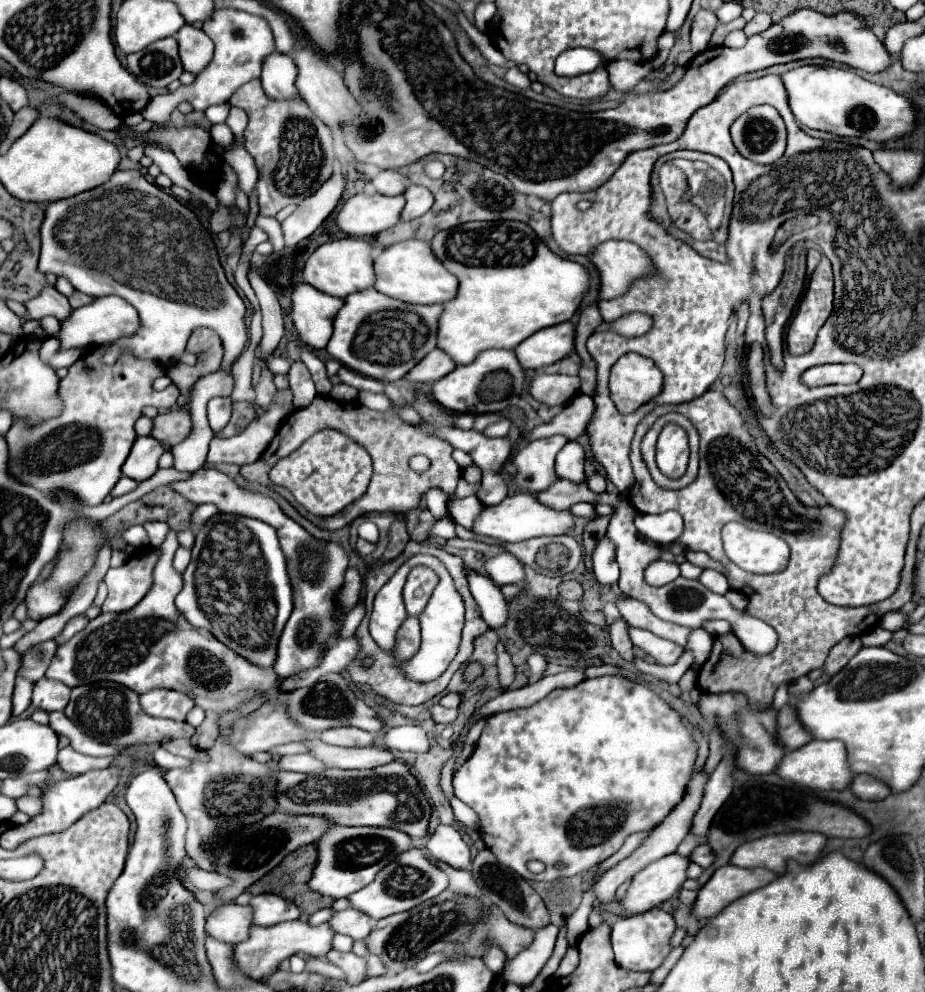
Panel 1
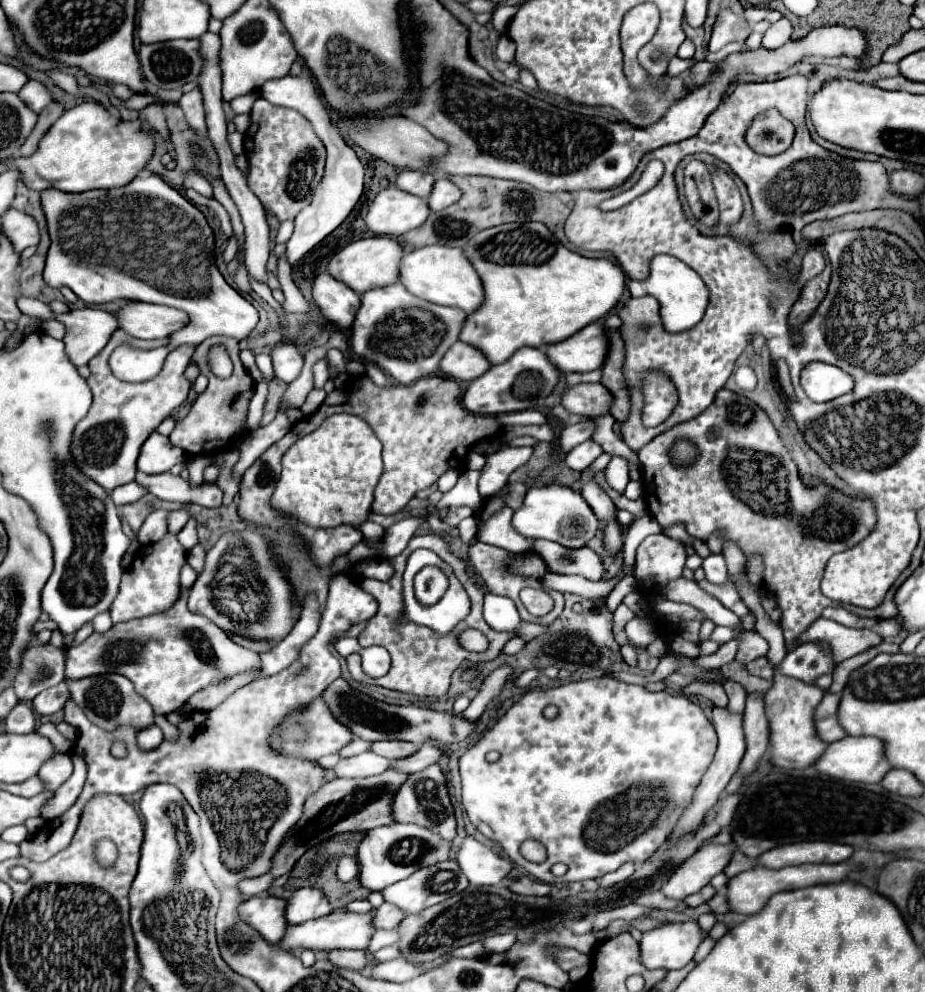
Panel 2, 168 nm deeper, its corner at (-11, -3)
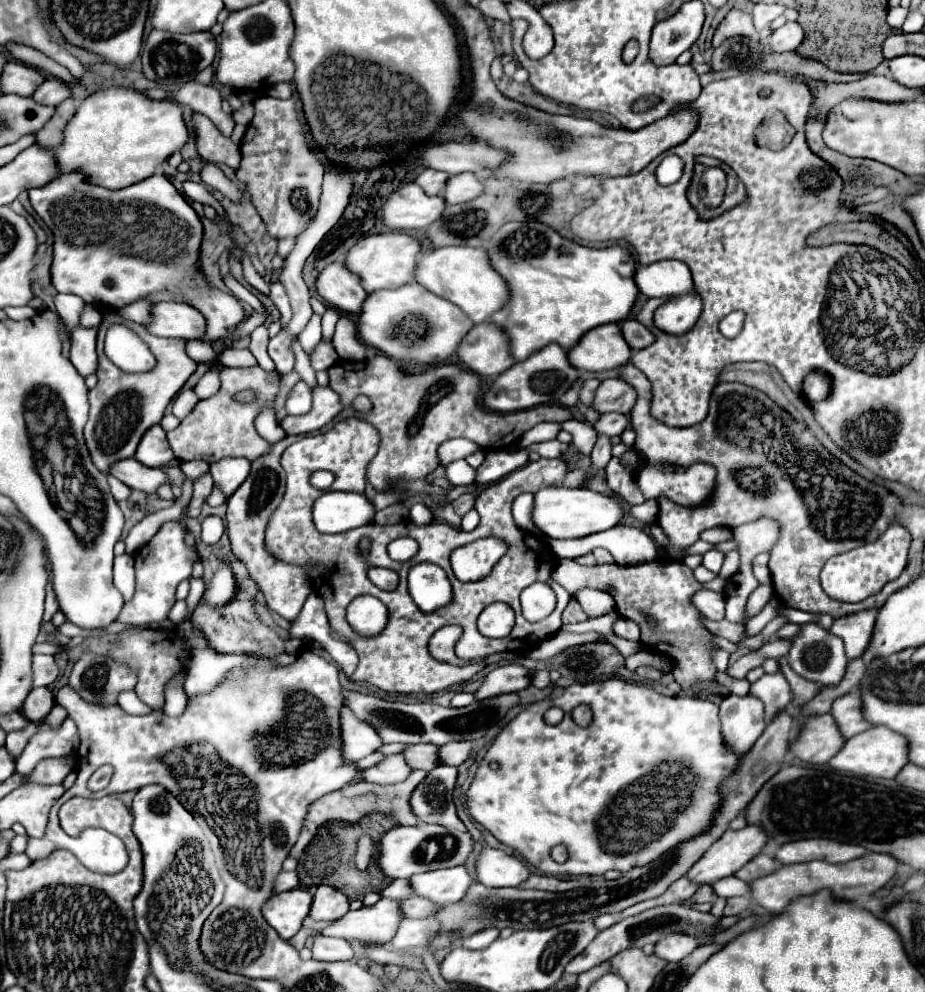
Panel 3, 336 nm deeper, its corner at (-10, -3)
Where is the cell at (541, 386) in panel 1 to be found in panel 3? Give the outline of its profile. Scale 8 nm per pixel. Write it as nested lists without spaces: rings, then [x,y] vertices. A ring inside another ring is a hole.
[[[605,379],[601,381],[599,389],[595,391],[593,397],[593,409],[597,413],[623,413],[627,415],[633,407],[633,399],[637,395],[633,393],[633,387],[627,387],[625,381],[621,379]]]

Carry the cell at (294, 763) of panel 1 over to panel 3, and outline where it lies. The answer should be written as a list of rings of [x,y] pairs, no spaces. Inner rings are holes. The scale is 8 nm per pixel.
[[[387,755],[377,765],[363,769],[363,779],[371,783],[399,783],[409,775],[409,765],[399,755]]]

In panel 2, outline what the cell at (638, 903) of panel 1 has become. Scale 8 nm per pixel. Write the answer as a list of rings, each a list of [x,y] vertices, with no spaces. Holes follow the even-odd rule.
[[[708,843],[704,845],[694,857],[690,857],[674,875],[666,881],[662,887],[662,893],[672,899],[684,899],[692,893],[698,893],[704,885],[710,883],[710,879],[718,873],[722,873],[736,851],[734,843],[720,845],[720,843]]]

